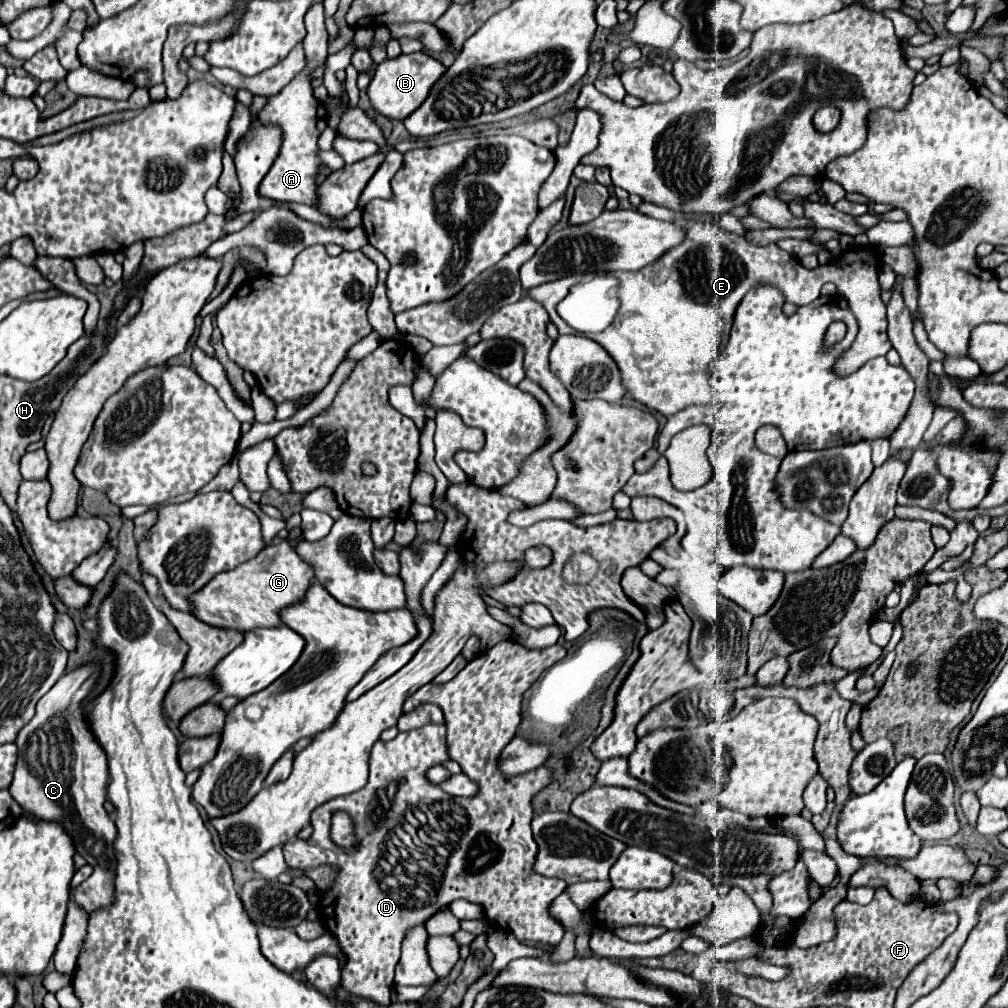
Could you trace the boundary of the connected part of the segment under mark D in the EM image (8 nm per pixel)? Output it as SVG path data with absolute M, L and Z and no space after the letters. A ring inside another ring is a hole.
M502 640L486 654L480 654L478 658L468 662L468 666L454 680L442 686L430 682L416 690L416 694L412 694L404 702L404 712L410 712L420 704L432 702L444 712L446 726L430 724L418 730L400 732L390 742L378 740L370 752L368 784L354 794L334 798L318 806L314 814L311 814L312 836L308 840L292 840L290 844L282 846L284 860L292 868L312 868L318 864L336 864L340 868L340 882L336 882L334 888L330 888L326 894L322 894L320 910L324 914L320 916L320 920L324 922L328 932L338 938L340 948L348 958L342 970L342 988L346 988L348 992L362 998L370 998L382 1006L390 1004L394 966L400 960L402 936L408 928L424 924L434 912L454 900L468 900L480 904L490 924L512 930L522 942L557 946L562 940L565 928L552 917L549 907L554 898L564 892L566 884L564 880L547 878L534 872L534 854L538 852L538 844L534 842L530 828L530 820L534 816L532 800L542 788L552 784L552 768L540 766L524 774L506 776L498 768L498 758L506 744L514 738L522 722L524 692L538 680L544 670L548 670L564 656L566 650L560 644L540 650L526 650L514 640ZM448 754L462 766L462 772L480 786L478 796L456 798L436 786L418 786L430 784L426 778L426 770L444 764ZM336 810L344 810L354 818L358 846L340 848L330 840L330 818Z

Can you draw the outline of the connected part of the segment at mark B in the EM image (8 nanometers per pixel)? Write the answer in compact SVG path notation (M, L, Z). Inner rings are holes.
M424 52L400 54L398 58L384 60L376 68L374 78L372 78L370 86L368 86L370 102L372 102L372 106L376 108L378 114L382 114L386 118L404 120L426 100L430 88L438 82L442 72L446 72L446 68L438 60L434 60L432 56L428 56Z

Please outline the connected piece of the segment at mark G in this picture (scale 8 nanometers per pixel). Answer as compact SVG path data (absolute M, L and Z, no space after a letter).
M282 540L280 544L266 546L258 556L254 556L254 560L214 576L214 580L210 580L210 584L206 584L200 592L192 594L190 600L194 602L194 616L206 624L218 628L236 628L242 632L254 628L272 628L282 624L282 608L304 600L312 578L312 566L298 556L288 540Z

